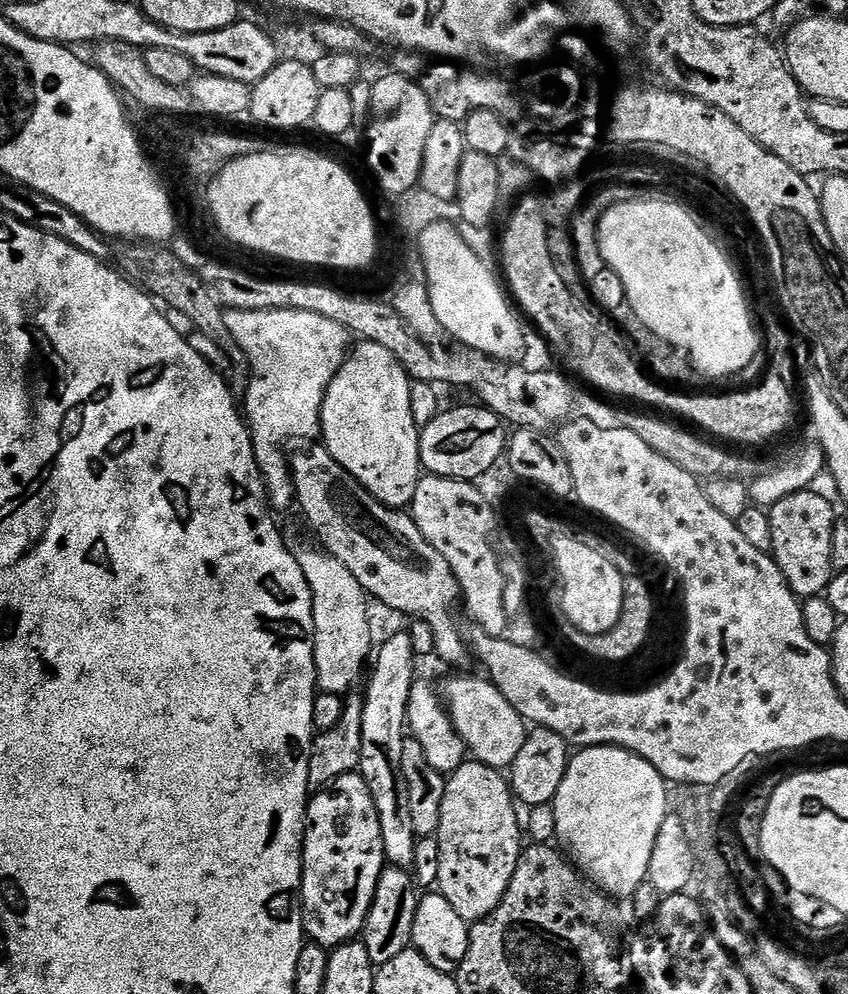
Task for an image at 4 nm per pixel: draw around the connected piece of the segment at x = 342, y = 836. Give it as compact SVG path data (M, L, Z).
M351 772L315 793L309 799L304 825L304 873L300 905L304 911L305 937L311 943L329 950L357 939L364 931L366 914L370 914L374 890L378 890L378 878L384 873L385 867L382 826L378 826L378 810L363 778Z

